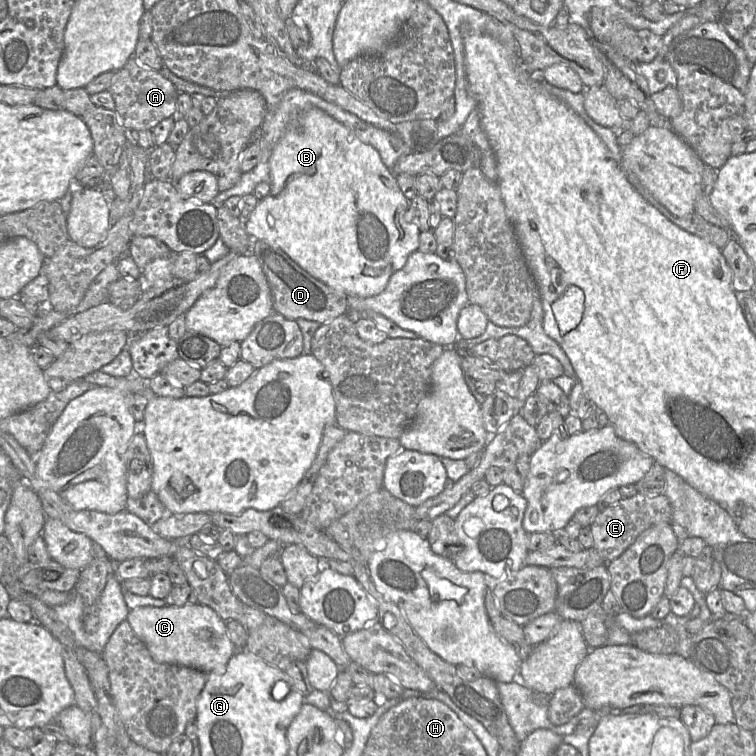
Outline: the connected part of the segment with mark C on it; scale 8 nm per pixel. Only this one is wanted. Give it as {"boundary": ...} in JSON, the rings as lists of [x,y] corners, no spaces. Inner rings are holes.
{"boundary":[[[200,603],[184,606],[141,606],[130,610],[127,620],[157,663],[223,674],[227,663],[236,652],[228,634],[226,621],[212,608]]]}

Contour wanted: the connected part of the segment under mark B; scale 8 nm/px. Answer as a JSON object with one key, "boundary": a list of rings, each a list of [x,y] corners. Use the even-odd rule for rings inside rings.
{"boundary":[[[314,107],[302,111],[297,116],[293,125],[274,145],[269,159],[269,168],[271,190],[266,197],[259,200],[257,206],[244,221],[247,233],[254,239],[264,241],[281,249],[312,277],[334,288],[336,291],[341,291],[348,297],[356,296],[359,298],[368,298],[376,296],[386,288],[392,274],[400,270],[406,264],[409,255],[418,250],[420,230],[416,223],[408,223],[404,219],[404,214],[409,210],[409,200],[400,190],[396,175],[385,166],[375,148],[363,143],[349,128],[335,120],[323,110]],[[365,268],[377,270],[378,275],[365,275],[363,273]]]}

